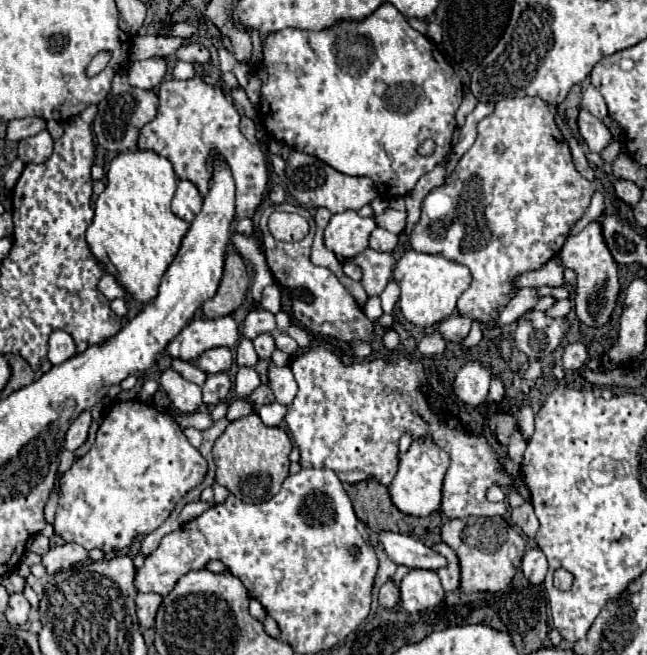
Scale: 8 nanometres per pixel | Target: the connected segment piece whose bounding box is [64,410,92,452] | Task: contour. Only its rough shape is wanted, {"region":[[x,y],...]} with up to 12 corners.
{"region":[[82,412],[66,432],[66,450],[80,448],[88,438],[90,412]]}

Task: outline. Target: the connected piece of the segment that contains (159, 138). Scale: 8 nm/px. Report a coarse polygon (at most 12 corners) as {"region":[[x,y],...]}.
{"region":[[160,84],[158,116],[138,148],[172,162],[202,196],[222,154],[236,184],[234,220],[252,218],[266,156],[240,132],[222,90]]}

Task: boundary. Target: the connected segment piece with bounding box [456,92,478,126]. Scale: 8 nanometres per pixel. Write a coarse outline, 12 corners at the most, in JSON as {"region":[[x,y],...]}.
{"region":[[470,92],[463,96],[460,108],[456,112],[456,122],[462,126],[466,114],[478,104]]}

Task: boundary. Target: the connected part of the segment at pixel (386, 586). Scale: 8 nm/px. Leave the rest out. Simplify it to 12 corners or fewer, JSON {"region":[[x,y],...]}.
{"region":[[392,580],[384,582],[378,592],[380,606],[396,608],[400,598]]}

